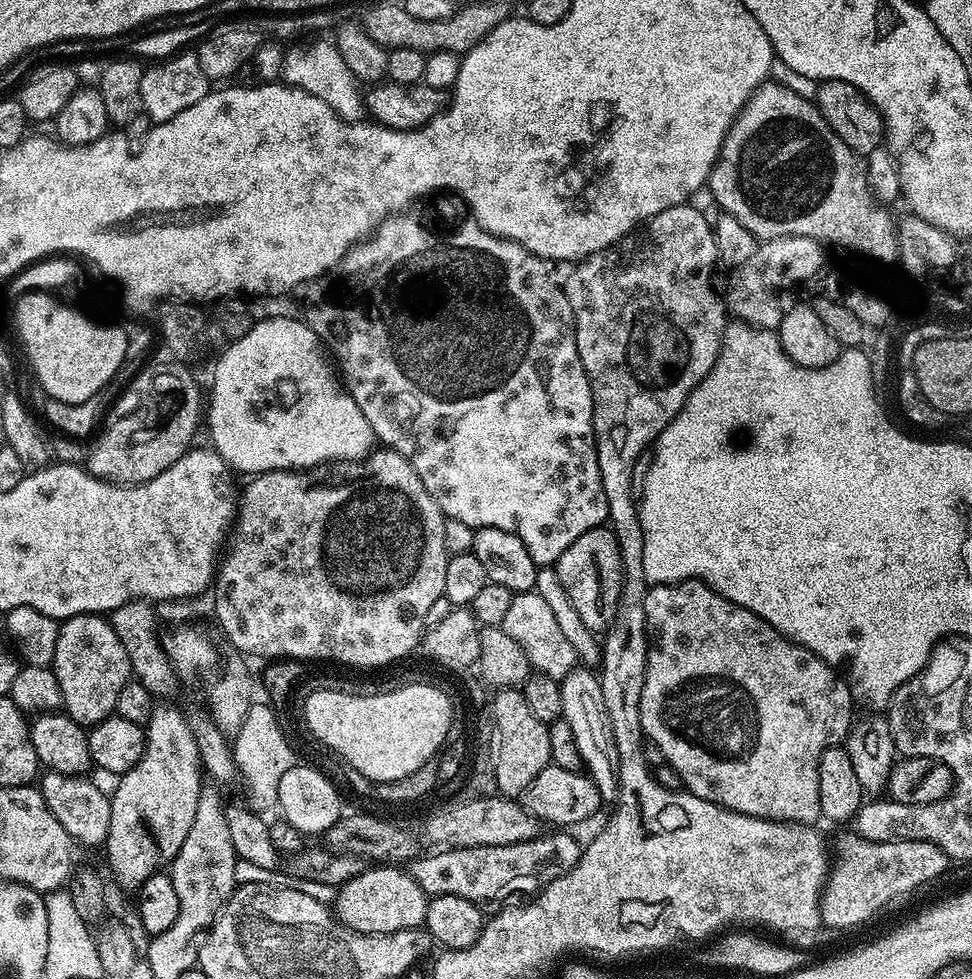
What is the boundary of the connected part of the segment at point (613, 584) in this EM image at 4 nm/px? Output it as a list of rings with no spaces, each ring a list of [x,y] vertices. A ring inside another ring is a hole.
[[[601,526],[586,530],[582,538],[570,542],[554,565],[562,590],[570,598],[578,618],[594,633],[600,634],[611,627],[620,605],[620,595],[624,585],[624,566],[620,557],[620,546],[611,527]]]

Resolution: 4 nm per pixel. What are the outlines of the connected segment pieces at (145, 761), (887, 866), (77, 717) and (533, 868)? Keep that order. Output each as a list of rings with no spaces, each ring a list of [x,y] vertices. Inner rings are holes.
[[[153,707],[152,716],[146,725],[144,753],[135,766],[115,781],[116,789],[111,789],[110,799],[110,834],[106,851],[108,851],[108,868],[112,871],[111,879],[125,890],[138,890],[156,872],[167,869],[172,860],[182,850],[186,834],[194,822],[198,808],[202,781],[200,755],[192,732],[183,711],[175,712],[172,708]]]
[[[851,835],[837,838],[836,861],[831,861],[820,893],[820,919],[832,928],[852,928],[870,919],[883,904],[938,879],[950,867],[948,855],[930,842],[874,842]]]
[[[77,616],[59,625],[57,650],[50,665],[62,690],[62,708],[75,724],[91,726],[113,715],[116,699],[126,681],[133,679],[132,667],[116,631],[104,618]]]
[[[552,830],[547,834],[535,836],[532,840],[526,842],[518,842],[510,846],[470,846],[469,848],[444,848],[443,850],[432,850],[427,854],[421,854],[407,865],[406,871],[414,878],[414,882],[418,882],[418,886],[422,886],[422,890],[429,898],[433,896],[441,896],[442,894],[458,894],[458,898],[466,898],[470,902],[487,906],[495,900],[504,900],[500,902],[508,902],[519,892],[528,892],[527,894],[535,894],[540,891],[544,885],[550,883],[554,878],[558,878],[562,874],[566,874],[572,867],[580,861],[580,853],[582,851],[581,841],[576,841],[568,830]]]

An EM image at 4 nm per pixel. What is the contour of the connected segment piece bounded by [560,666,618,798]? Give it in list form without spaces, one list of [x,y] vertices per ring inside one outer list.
[[[577,666],[565,674],[560,681],[560,689],[564,711],[562,718],[570,722],[570,730],[574,730],[574,742],[578,746],[580,761],[587,775],[591,776],[601,797],[615,797],[618,792],[618,765],[612,750],[612,731],[602,702],[599,675],[591,667]]]

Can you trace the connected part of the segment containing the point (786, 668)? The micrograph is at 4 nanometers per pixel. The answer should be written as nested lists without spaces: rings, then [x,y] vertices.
[[[682,580],[678,584],[654,584],[649,587],[644,599],[644,609],[648,619],[648,665],[646,682],[642,686],[640,709],[642,710],[642,730],[649,741],[656,743],[666,762],[678,770],[681,785],[698,798],[714,802],[731,812],[741,812],[756,816],[759,820],[778,820],[785,824],[815,825],[821,819],[818,802],[818,762],[826,749],[840,746],[847,741],[852,731],[854,701],[847,680],[841,673],[818,658],[801,644],[786,639],[774,626],[770,626],[758,614],[730,602],[718,594],[709,584],[701,580]]]

